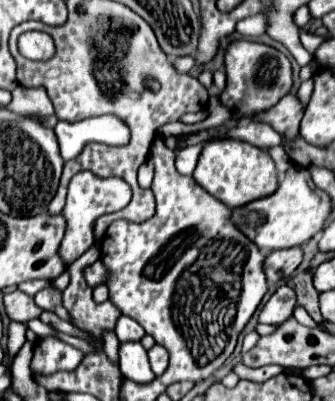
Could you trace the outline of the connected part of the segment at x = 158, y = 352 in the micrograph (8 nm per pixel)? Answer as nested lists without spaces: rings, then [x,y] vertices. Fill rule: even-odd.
[[[156,344],[154,348],[148,350],[148,358],[150,358],[150,366],[154,368],[154,374],[160,376],[168,366],[168,352]]]

